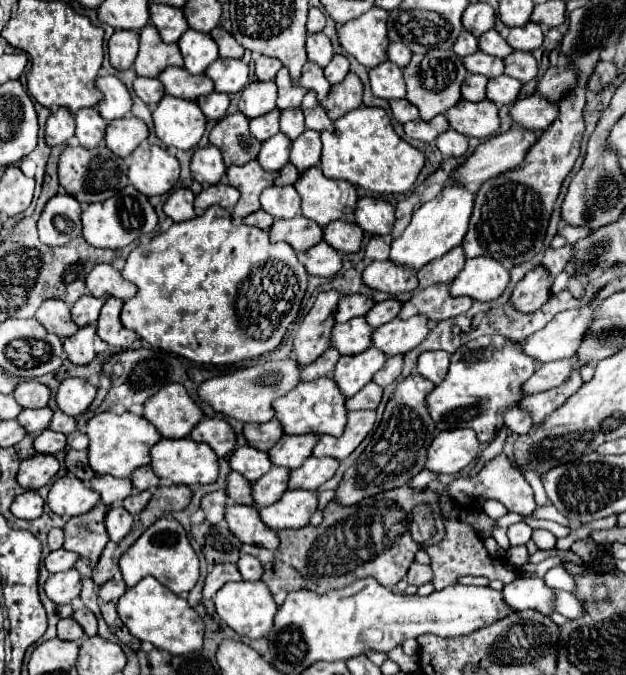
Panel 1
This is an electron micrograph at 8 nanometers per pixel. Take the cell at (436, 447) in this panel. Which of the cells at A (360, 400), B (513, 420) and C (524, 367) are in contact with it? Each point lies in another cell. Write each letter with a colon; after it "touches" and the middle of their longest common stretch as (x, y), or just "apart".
A: apart
B: apart
C: touches (464, 427)

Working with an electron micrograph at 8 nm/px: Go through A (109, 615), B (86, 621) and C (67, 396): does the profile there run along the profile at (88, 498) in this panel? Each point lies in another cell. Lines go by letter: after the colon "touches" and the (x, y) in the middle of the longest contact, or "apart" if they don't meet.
A: apart
B: apart
C: apart

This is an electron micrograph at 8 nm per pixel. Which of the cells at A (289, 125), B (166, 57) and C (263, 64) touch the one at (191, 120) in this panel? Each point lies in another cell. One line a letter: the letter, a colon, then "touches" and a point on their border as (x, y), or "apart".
A: apart
B: apart
C: apart

